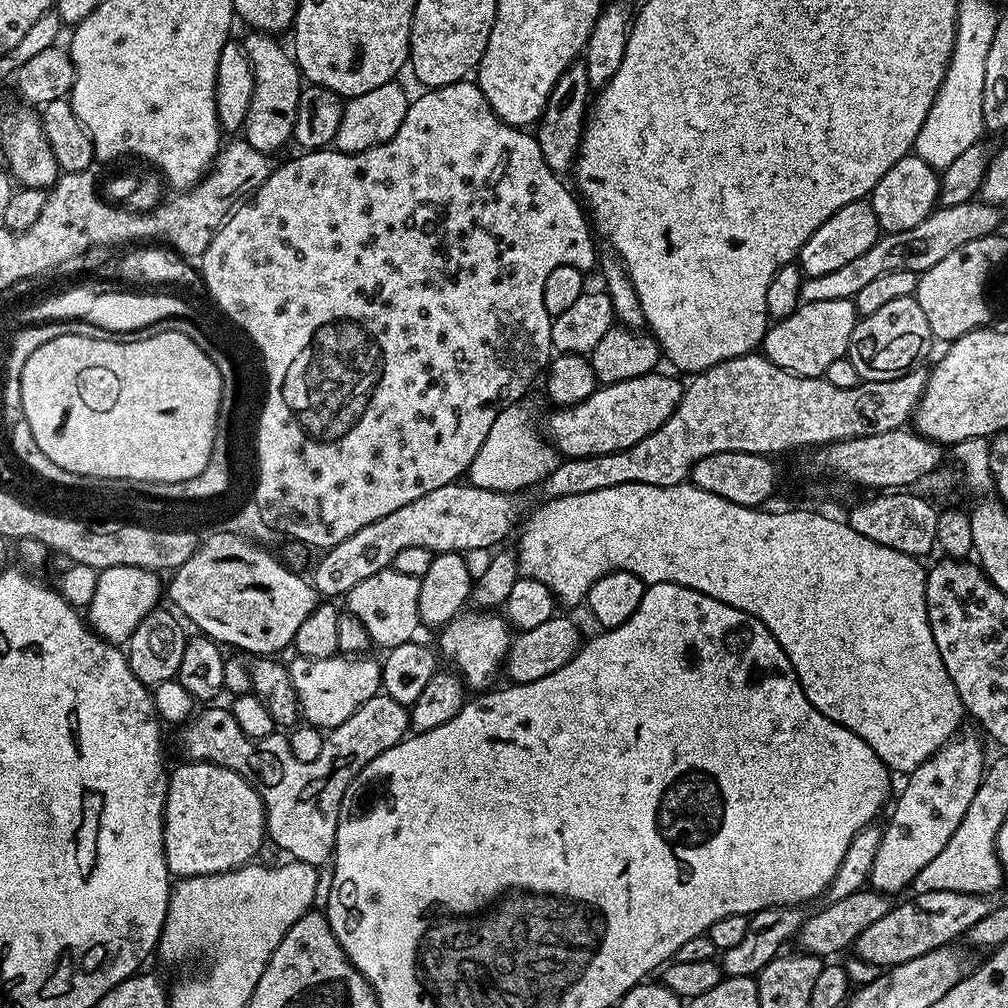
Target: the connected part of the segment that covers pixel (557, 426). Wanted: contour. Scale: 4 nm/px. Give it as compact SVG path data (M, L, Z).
M653 370L638 378L626 378L626 382L614 382L597 387L596 392L590 394L590 398L578 402L572 408L556 408L553 411L553 416L548 420L548 428L546 427L547 439L564 458L610 454L618 450L626 450L630 446L634 446L634 442L642 442L642 438L646 438L646 434L654 434L654 430L658 430L658 426L662 426L662 422L666 422L666 418L670 418L670 414L674 414L674 410L682 398L685 385L679 384L675 380L677 377L672 376L663 376L660 370Z

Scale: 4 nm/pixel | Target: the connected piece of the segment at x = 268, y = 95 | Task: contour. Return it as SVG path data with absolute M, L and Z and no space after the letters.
M245 31L242 43L246 58L254 70L254 95L250 98L250 110L246 110L246 122L242 138L254 150L275 154L284 143L292 140L294 114L298 114L298 98L302 87L302 73L296 65L293 53L279 44L270 32Z

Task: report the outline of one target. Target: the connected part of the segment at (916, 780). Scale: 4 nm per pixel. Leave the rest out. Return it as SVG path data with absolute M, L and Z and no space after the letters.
M960 734L951 742L931 756L922 766L915 768L913 772L907 773L904 789L900 792L900 797L891 805L892 817L888 820L888 825L883 825L878 844L878 854L874 854L874 866L870 866L868 884L878 892L893 894L911 889L914 878L920 870L938 857L938 854L945 849L951 835L958 829L959 823L965 817L966 810L969 809L970 802L974 799L974 794L978 793L979 784L982 782L986 769L986 759L984 760L984 748L980 745L980 740L976 736L964 736Z

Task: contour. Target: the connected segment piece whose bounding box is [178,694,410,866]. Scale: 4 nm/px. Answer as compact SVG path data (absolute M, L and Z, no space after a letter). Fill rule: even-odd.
M377 694L374 698L370 698L370 702L362 702L362 706L358 706L358 710L354 710L354 714L350 714L350 718L346 718L342 730L332 730L324 737L324 745L322 746L322 754L318 754L318 758L314 758L314 762L298 762L298 758L294 758L294 754L288 745L288 736L284 734L273 734L266 738L250 738L242 730L242 726L238 726L238 722L234 722L234 714L227 707L212 708L216 706L208 706L205 712L197 711L194 718L179 725L180 731L180 748L185 752L189 761L205 760L208 764L217 764L218 766L226 766L226 770L234 770L242 778L246 778L246 782L250 782L250 786L254 786L254 790L262 798L264 803L264 827L266 836L269 841L272 840L284 852L289 852L287 855L294 860L301 860L307 864L324 866L331 861L336 850L336 831L338 830L338 814L342 806L342 794L346 794L346 786L350 786L350 782L356 777L361 770L374 758L378 758L378 754L382 754L386 750L390 750L401 740L405 739L410 732L410 712L405 705L399 704L394 698L390 698L386 694Z

